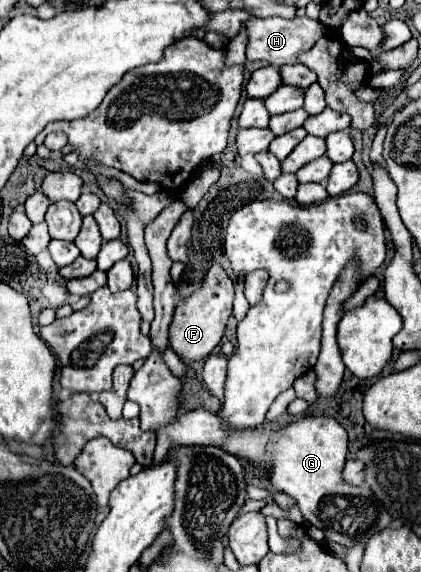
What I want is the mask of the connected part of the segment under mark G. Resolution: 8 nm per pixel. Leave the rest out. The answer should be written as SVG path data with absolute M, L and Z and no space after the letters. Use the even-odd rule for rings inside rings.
M198 407L194 411L182 413L170 427L160 431L154 459L150 467L162 463L170 445L214 445L232 453L236 457L258 463L264 469L264 457L268 459L268 481L274 491L290 495L302 513L302 517L326 531L326 539L340 545L354 545L368 539L370 535L382 531L390 525L390 515L374 503L374 495L366 485L350 487L342 481L342 467L346 457L348 435L344 427L328 415L306 415L298 421L288 423L276 431L258 431L258 429L226 429L218 415ZM362 497L362 499L356 499ZM332 519L332 523L324 523ZM336 521L336 523L334 523Z

